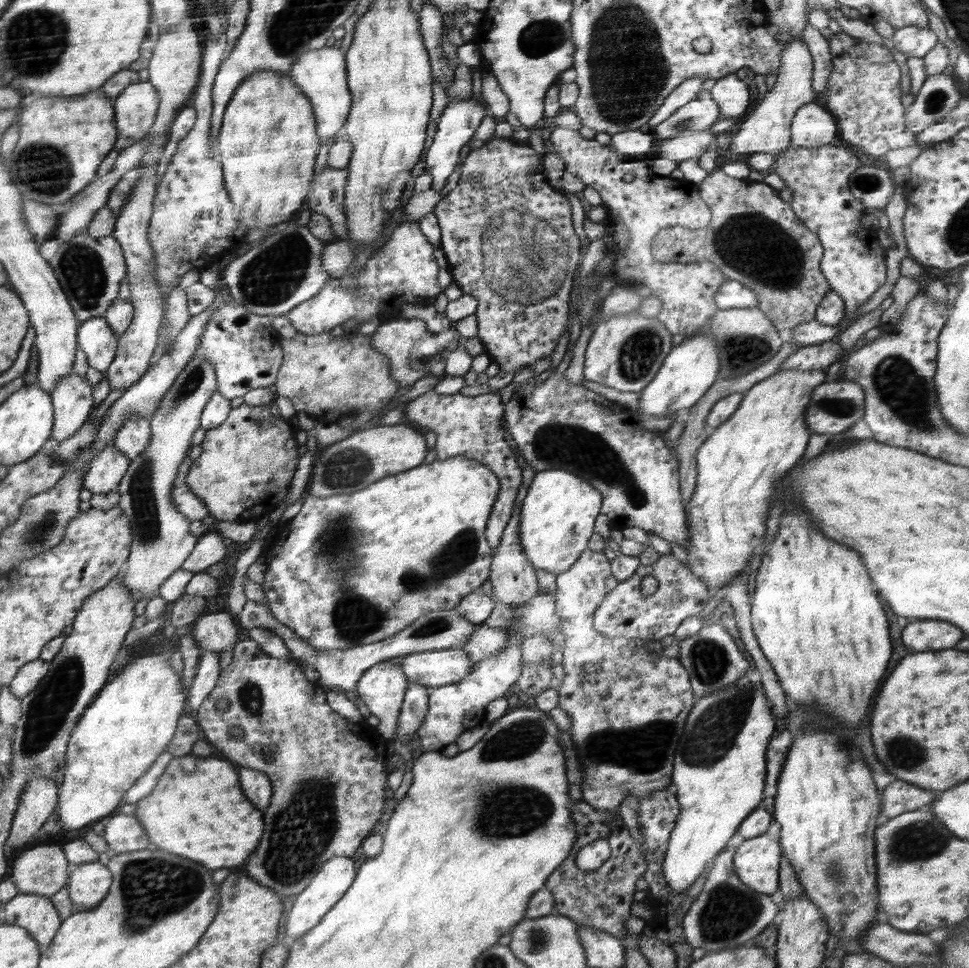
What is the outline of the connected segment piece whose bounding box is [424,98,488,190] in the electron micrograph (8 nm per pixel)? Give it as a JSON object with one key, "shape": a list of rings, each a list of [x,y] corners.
{"shape":[[[454,99],[448,102],[437,120],[434,143],[427,150],[426,158],[424,159],[426,162],[425,172],[433,176],[432,188],[441,190],[446,186],[448,176],[456,170],[456,166],[461,162],[463,154],[466,152],[467,143],[472,141],[476,129],[480,126],[487,112],[486,106],[479,99]]]}

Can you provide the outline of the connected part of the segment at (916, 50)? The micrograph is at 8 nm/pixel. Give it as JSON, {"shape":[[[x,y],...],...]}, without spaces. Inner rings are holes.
{"shape":[[[916,26],[896,29],[890,40],[894,42],[894,48],[898,52],[902,52],[907,57],[916,56],[916,58],[926,56],[939,41],[932,30]]]}

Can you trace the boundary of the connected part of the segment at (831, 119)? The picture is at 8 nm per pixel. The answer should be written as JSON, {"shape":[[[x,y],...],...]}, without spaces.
{"shape":[[[808,102],[797,110],[790,124],[790,146],[802,146],[810,149],[833,144],[840,139],[838,118],[822,103]]]}

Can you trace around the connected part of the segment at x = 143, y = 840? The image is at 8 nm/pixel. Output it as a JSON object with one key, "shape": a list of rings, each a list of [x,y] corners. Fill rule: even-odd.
{"shape":[[[136,814],[113,815],[105,829],[105,837],[114,854],[146,850],[150,846],[150,835]]]}

